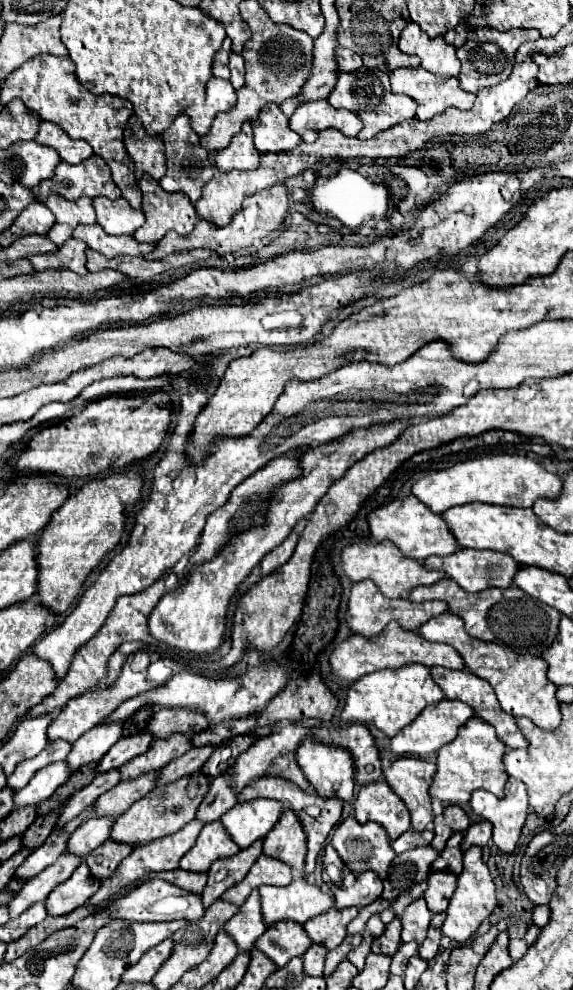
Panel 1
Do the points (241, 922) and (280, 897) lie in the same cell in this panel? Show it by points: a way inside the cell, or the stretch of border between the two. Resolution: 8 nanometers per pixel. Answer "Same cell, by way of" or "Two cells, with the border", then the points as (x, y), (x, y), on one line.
Two cells, with the border (258, 889), (260, 894), (261, 914), (263, 915), (263, 922), (268, 927)

